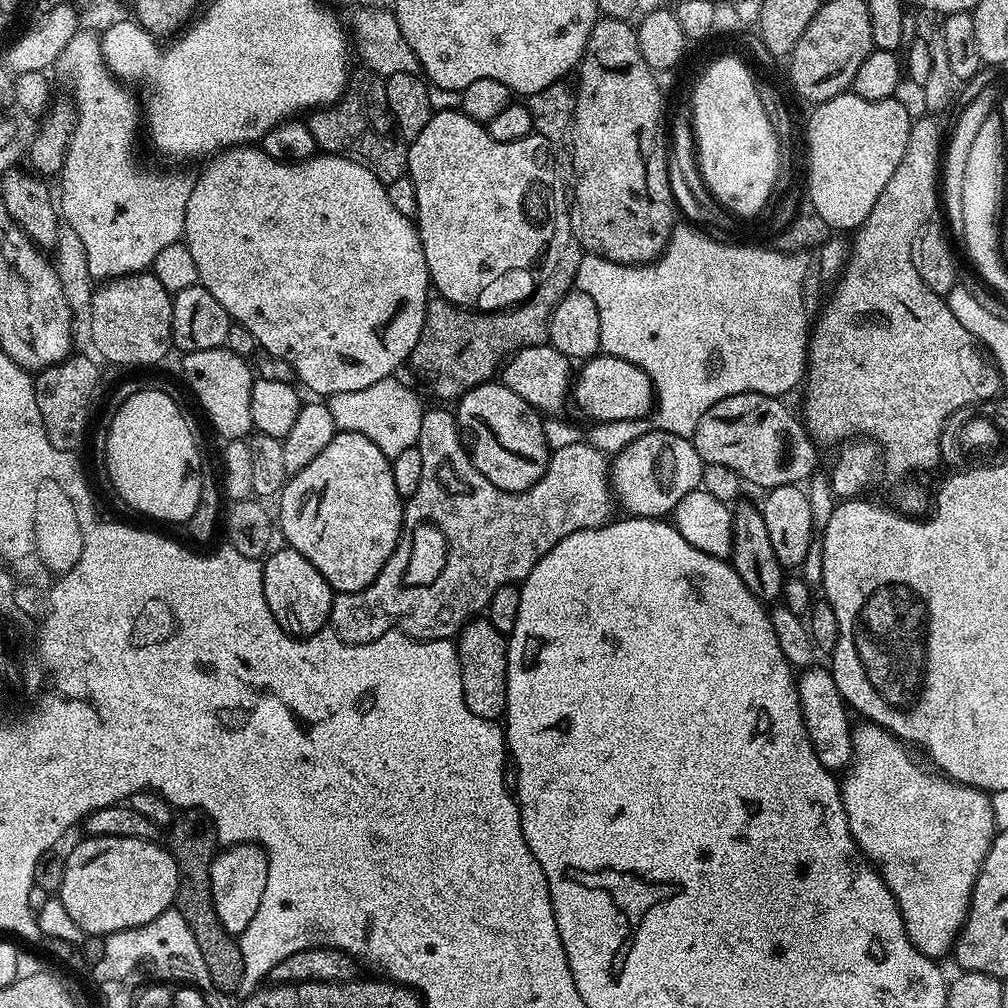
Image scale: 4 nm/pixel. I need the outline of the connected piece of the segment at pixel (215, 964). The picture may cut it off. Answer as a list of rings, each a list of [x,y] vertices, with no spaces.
[[[184,810],[173,819],[167,832],[166,847],[172,853],[180,875],[174,908],[186,920],[186,926],[190,928],[195,941],[198,942],[202,959],[206,962],[206,970],[209,971],[211,987],[229,994],[235,993],[235,988],[244,984],[242,950],[237,937],[228,933],[222,922],[218,922],[210,886],[212,857],[218,851],[216,827],[205,812]]]

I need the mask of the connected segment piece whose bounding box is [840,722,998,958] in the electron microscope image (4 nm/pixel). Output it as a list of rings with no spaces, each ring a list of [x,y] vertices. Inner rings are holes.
[[[857,723],[852,730],[852,762],[840,784],[840,797],[844,800],[846,818],[856,845],[872,861],[898,902],[910,942],[922,954],[941,958],[953,951],[960,927],[968,916],[972,888],[998,829],[989,793],[968,784],[958,784],[943,774],[931,776],[923,772],[904,753],[904,748],[901,741],[877,724]]]

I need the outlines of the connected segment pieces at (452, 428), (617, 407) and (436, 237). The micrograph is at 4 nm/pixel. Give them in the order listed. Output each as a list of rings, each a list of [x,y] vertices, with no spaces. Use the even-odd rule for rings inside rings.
[[[429,407],[425,411],[418,447],[422,454],[422,482],[418,482],[416,493],[407,497],[404,505],[404,526],[400,530],[396,549],[392,551],[386,566],[382,566],[378,578],[370,586],[366,586],[360,592],[337,592],[333,595],[332,609],[328,615],[330,628],[336,633],[339,640],[345,640],[348,644],[369,644],[396,629],[403,632],[405,636],[412,637],[413,640],[447,640],[455,637],[469,620],[479,617],[487,609],[490,598],[494,598],[494,594],[499,588],[507,584],[519,585],[528,577],[530,570],[534,570],[536,563],[546,554],[550,554],[550,550],[554,550],[554,546],[558,546],[558,542],[562,542],[562,538],[582,530],[602,527],[603,524],[609,523],[611,516],[608,515],[611,514],[612,508],[614,509],[614,497],[610,483],[610,460],[605,453],[596,449],[595,444],[566,442],[561,448],[555,449],[549,455],[548,465],[542,478],[538,478],[538,482],[534,482],[534,486],[530,486],[524,492],[502,490],[498,486],[494,486],[494,482],[490,482],[490,478],[486,478],[476,469],[474,462],[468,456],[468,449],[465,448],[464,441],[460,439],[460,428],[456,425],[455,415],[449,409],[447,412],[444,408]]]
[[[597,354],[583,361],[581,368],[584,369],[574,376],[574,404],[576,400],[577,406],[595,422],[639,420],[653,411],[652,380],[638,366],[617,356]]]
[[[453,110],[450,112],[433,111],[430,122],[426,122],[422,134],[418,134],[418,138],[411,140],[407,149],[408,171],[406,174],[414,182],[414,190],[418,190],[418,214],[414,220],[418,225],[420,245],[426,254],[431,287],[439,299],[448,300],[458,308],[471,309],[476,305],[476,292],[480,292],[480,288],[484,288],[484,284],[488,284],[492,276],[500,276],[504,268],[520,268],[520,264],[528,264],[528,260],[536,256],[536,244],[540,244],[540,240],[536,240],[536,232],[532,232],[532,228],[524,224],[524,216],[520,216],[520,196],[524,196],[524,188],[528,188],[528,180],[536,176],[536,164],[540,164],[540,144],[536,144],[535,134],[518,142],[494,142],[494,138],[490,138],[485,125],[478,123],[477,120],[471,120],[462,111]]]

